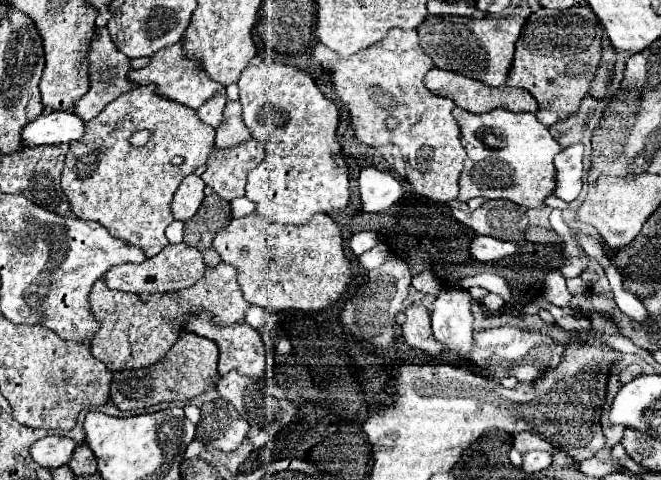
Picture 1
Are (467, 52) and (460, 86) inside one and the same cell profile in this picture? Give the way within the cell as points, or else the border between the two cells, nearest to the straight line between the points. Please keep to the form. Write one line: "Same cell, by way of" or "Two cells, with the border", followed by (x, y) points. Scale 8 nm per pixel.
Two cells, with the border (436, 66), (445, 71), (452, 71), (453, 73), (476, 79), (489, 87), (502, 87), (507, 84)

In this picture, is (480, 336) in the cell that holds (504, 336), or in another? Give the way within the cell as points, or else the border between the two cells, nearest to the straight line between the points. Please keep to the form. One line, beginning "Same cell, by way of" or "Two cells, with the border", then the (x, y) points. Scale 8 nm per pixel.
Same cell, by way of (492, 337)

